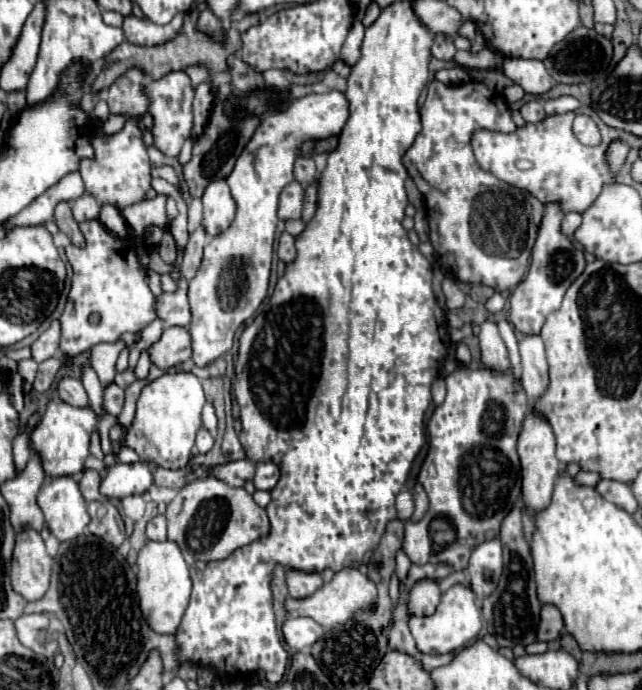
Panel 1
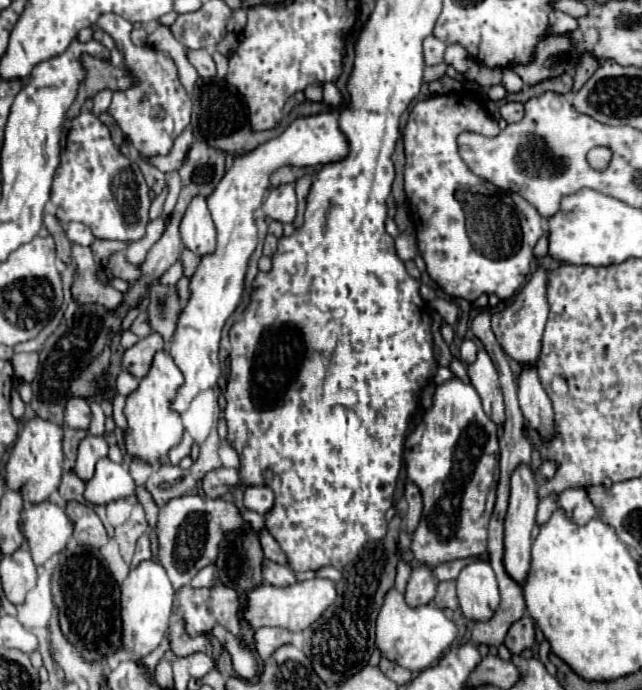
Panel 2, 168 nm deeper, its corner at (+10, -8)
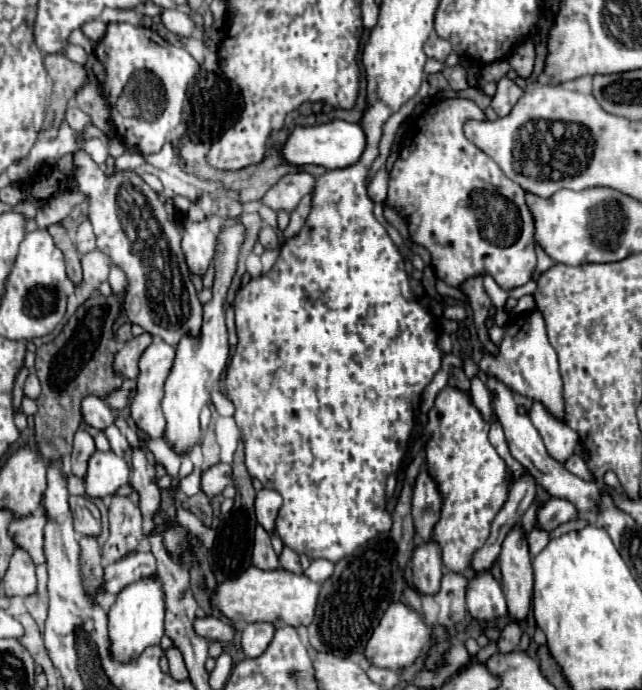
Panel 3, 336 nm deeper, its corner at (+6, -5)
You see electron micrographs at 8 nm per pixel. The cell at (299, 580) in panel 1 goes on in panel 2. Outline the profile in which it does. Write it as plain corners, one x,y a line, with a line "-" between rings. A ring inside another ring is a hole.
263,559
263,581
265,583
271,583
271,585
279,585
279,587
285,587
285,585
293,585
297,583
293,571
285,565
277,565
269,559

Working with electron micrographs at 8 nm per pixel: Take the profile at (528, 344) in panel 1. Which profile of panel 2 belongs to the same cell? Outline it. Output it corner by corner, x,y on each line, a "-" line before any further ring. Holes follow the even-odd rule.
529,365
523,367
519,377
519,405
527,425
531,425
531,429
535,429
543,441
551,441
555,435
551,399
547,397
537,371

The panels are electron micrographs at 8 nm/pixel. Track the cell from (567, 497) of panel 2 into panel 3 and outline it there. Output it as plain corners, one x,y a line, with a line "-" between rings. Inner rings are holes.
551,498
541,506
539,516
537,516
537,526
543,528
543,530
553,530
559,524
571,522
571,520
577,520
577,518
579,518
579,512
569,500

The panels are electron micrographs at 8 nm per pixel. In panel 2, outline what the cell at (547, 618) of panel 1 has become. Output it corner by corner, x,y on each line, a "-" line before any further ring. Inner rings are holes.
521,617
519,621
515,621
505,637
505,647
511,653
521,653
523,649
531,647
535,641
535,625
531,617

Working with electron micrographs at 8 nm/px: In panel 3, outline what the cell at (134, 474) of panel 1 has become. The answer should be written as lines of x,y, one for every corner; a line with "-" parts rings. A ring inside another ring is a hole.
97,450
89,460
89,470
85,474
87,496
91,498
105,498
115,494
121,486
129,482
131,468
129,464
117,456
115,452
101,452

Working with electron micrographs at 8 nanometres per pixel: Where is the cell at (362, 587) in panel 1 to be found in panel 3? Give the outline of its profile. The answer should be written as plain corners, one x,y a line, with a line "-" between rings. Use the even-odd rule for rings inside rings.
249,566
239,578
225,580
217,586
213,594
215,606
235,624
251,624
251,622
273,622
287,626
309,626
315,616
315,606
319,600
321,584
309,580
305,574
293,574
283,568
277,570
261,570

